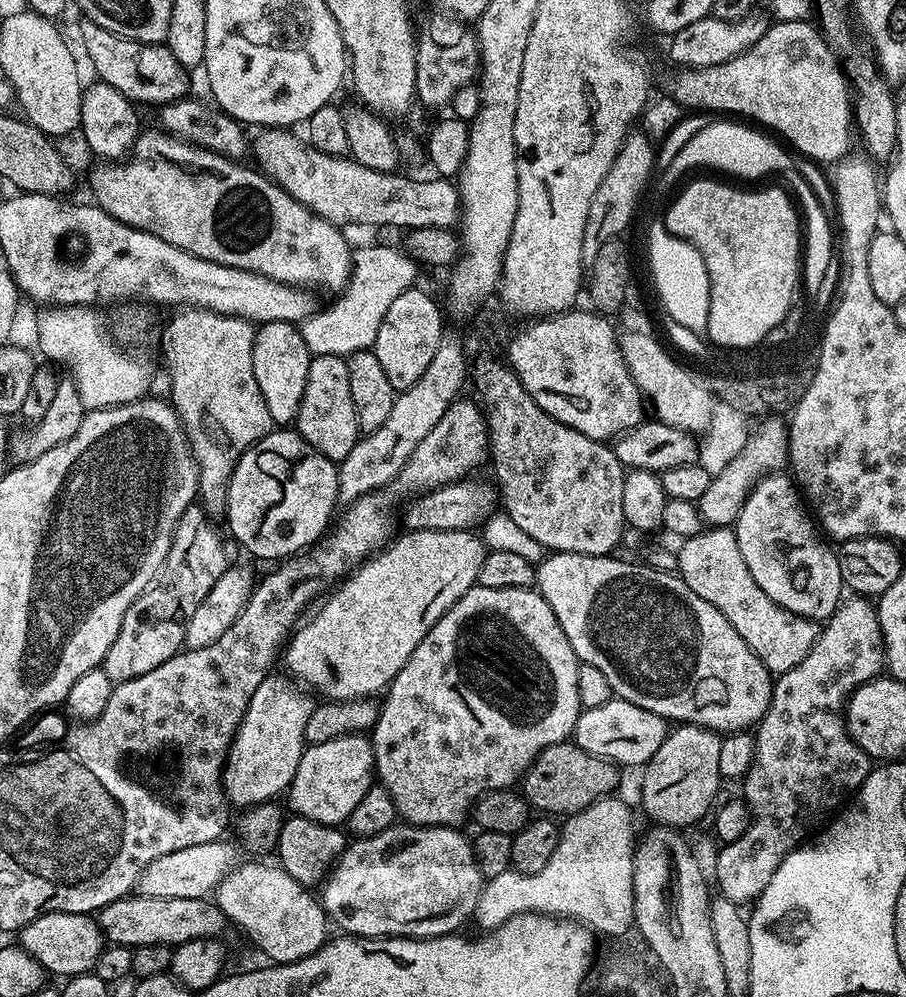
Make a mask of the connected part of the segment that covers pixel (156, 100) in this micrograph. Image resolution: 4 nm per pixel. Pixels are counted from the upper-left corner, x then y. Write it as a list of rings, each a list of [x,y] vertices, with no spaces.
[[[85,19],[83,23],[80,36],[84,39],[84,52],[88,55],[93,70],[97,72],[95,75],[114,86],[114,90],[118,90],[127,100],[141,100],[144,104],[163,106],[189,95],[189,73],[164,44],[143,44],[137,40],[127,40],[113,32],[107,32],[93,20]]]

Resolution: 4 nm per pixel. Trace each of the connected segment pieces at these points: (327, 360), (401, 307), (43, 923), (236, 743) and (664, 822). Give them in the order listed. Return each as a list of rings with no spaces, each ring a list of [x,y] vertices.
[[[313,355],[294,428],[307,444],[314,446],[314,450],[321,452],[327,460],[343,462],[350,450],[354,450],[362,433],[354,410],[354,398],[350,398],[350,374],[345,357]]]
[[[413,286],[399,294],[394,299],[381,326],[378,327],[377,338],[374,341],[374,351],[378,362],[382,362],[382,370],[386,370],[386,378],[390,378],[390,386],[397,390],[403,390],[414,386],[426,366],[434,359],[438,351],[438,342],[446,330],[446,324],[440,317],[440,308],[420,289]]]
[[[44,912],[34,918],[19,933],[19,943],[41,965],[47,973],[57,972],[60,978],[71,978],[91,973],[96,960],[106,947],[104,932],[86,912]]]
[[[268,675],[262,682],[262,686],[258,686],[258,690],[254,692],[254,698],[251,699],[250,706],[244,715],[244,721],[240,724],[240,729],[232,741],[226,784],[228,786],[228,799],[233,805],[255,806],[271,801],[278,792],[283,793],[291,784],[294,774],[298,770],[298,762],[306,747],[304,731],[312,708],[308,706],[296,708],[295,686],[286,677],[276,675]]]
[[[680,724],[673,727],[668,737],[658,746],[658,750],[647,764],[643,765],[644,777],[640,780],[640,804],[651,823],[665,828],[684,830],[687,824],[700,820],[710,812],[714,796],[722,789],[722,777],[719,772],[719,748],[721,737],[708,728],[700,728],[696,724]]]

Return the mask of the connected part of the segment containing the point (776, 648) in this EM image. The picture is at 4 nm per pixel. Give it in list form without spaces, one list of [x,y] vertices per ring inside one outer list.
[[[709,527],[697,536],[687,537],[681,544],[684,545],[676,552],[678,575],[684,579],[686,586],[690,586],[690,590],[694,590],[694,594],[706,598],[726,618],[726,622],[730,622],[730,626],[734,626],[734,630],[742,634],[742,642],[746,642],[746,646],[754,650],[756,657],[768,667],[769,672],[779,674],[794,670],[794,666],[798,666],[798,662],[802,662],[802,658],[810,654],[818,635],[817,621],[784,609],[778,602],[772,601],[764,590],[756,587],[754,577],[739,550],[736,533],[731,527]]]

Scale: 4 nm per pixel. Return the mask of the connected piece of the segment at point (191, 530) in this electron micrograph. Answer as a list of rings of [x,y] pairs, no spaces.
[[[196,502],[178,518],[172,532],[172,545],[159,576],[132,603],[130,610],[126,610],[118,638],[114,638],[114,646],[106,650],[102,667],[116,684],[150,674],[150,670],[162,666],[162,662],[185,647],[188,623],[190,618],[194,618],[194,610],[202,606],[202,598],[214,590],[214,582],[218,582],[230,566],[230,559],[211,523],[208,513]]]

